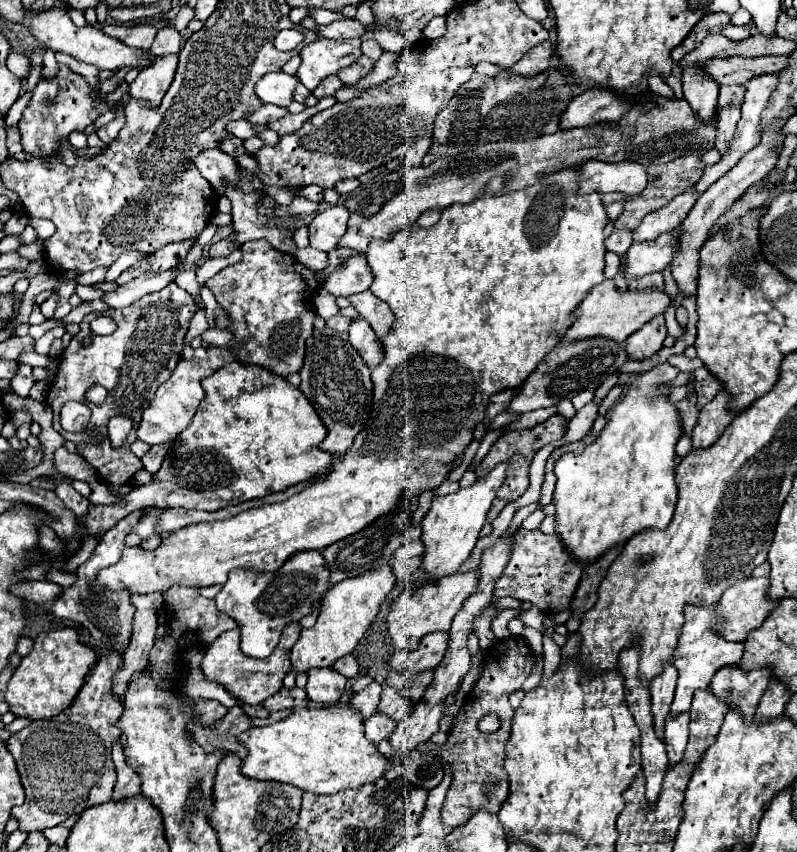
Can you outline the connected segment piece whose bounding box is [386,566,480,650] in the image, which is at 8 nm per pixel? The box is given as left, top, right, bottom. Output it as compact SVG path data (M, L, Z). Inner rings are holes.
M480 566L468 570L468 572L456 572L452 576L444 576L434 584L426 584L422 588L418 588L412 596L404 596L400 594L400 598L394 602L388 618L386 618L386 626L392 638L392 644L396 650L404 648L404 650L416 650L422 636L436 632L436 630L448 630L456 612L460 612L460 606L464 604L464 600L476 590L480 578Z

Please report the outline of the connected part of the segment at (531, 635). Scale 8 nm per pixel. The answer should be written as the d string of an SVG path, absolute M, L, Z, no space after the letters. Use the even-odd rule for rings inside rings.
M524 626L524 638L534 654L542 654L542 634L530 626Z

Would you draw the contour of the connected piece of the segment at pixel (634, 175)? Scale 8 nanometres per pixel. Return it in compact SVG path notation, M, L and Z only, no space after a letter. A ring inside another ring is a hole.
M630 158L622 162L602 162L602 160L588 160L582 166L580 190L582 194L590 192L624 192L628 196L638 194L648 184L646 166L634 162Z

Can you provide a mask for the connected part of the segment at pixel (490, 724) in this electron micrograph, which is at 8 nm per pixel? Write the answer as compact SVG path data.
M486 714L486 716L484 716L482 720L480 720L478 728L480 728L482 732L496 732L496 730L500 728L500 722L498 722L498 716L496 716L496 714Z

